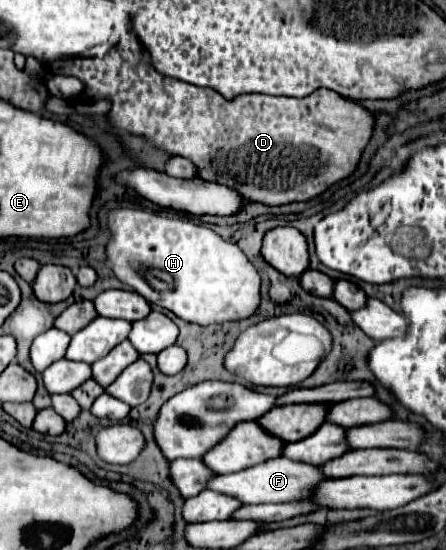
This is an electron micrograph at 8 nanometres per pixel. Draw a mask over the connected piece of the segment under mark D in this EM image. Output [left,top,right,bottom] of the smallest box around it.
[55,32,375,206]

